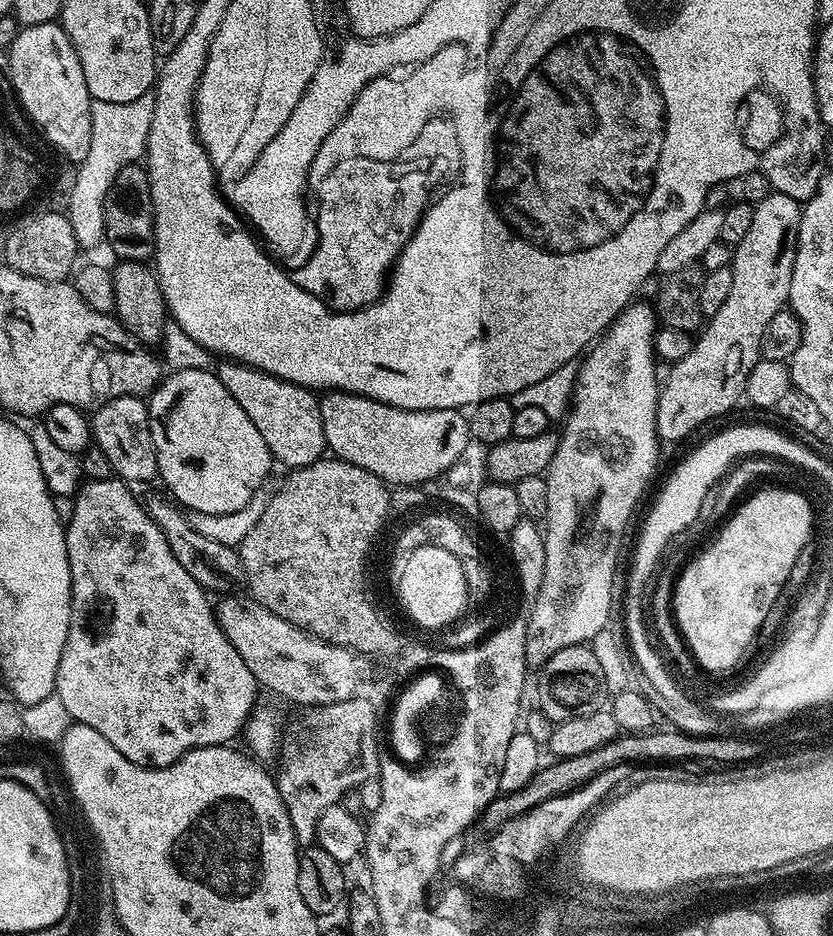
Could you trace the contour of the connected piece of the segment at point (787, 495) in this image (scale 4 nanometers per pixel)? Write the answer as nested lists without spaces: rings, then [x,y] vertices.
[[[764,488],[742,504],[723,521],[724,529],[717,534],[716,541],[685,566],[684,573],[674,584],[675,625],[691,659],[708,672],[724,672],[743,658],[756,631],[767,622],[784,583],[791,578],[812,536],[812,504],[800,492],[791,492],[788,488]]]

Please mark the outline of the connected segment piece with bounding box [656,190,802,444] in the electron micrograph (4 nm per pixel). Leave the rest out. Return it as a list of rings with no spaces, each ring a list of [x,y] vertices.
[[[775,190],[754,204],[754,222],[750,226],[750,231],[746,234],[746,238],[742,238],[742,242],[734,245],[730,265],[734,283],[730,285],[730,295],[727,296],[726,302],[722,302],[718,314],[707,317],[702,331],[692,341],[690,354],[675,361],[669,367],[672,369],[669,370],[668,377],[665,380],[663,377],[660,384],[656,425],[661,441],[668,443],[669,440],[670,443],[676,444],[679,440],[686,439],[695,428],[726,415],[736,403],[741,403],[746,378],[750,378],[750,370],[754,370],[754,366],[762,359],[760,347],[762,334],[766,334],[766,325],[774,319],[774,314],[781,312],[788,304],[801,211],[801,201]]]

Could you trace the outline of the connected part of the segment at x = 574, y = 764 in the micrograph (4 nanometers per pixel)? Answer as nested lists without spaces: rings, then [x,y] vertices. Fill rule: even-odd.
[[[674,728],[667,729],[662,732],[660,732],[661,730],[650,730],[643,733],[622,734],[598,750],[586,750],[586,754],[561,756],[553,759],[551,761],[553,764],[545,763],[534,774],[534,778],[530,778],[530,782],[526,782],[526,786],[522,786],[522,790],[495,796],[490,802],[490,806],[486,806],[482,824],[485,824],[488,830],[498,829],[508,819],[518,818],[548,799],[568,795],[572,791],[586,786],[592,778],[596,778],[598,774],[618,763],[656,764],[668,759],[673,760],[677,754],[682,754],[682,756],[708,756],[708,758],[718,758],[718,760],[722,758],[726,765],[726,758],[736,758],[740,754],[736,736],[720,736],[718,741],[714,742],[710,736],[695,736]]]

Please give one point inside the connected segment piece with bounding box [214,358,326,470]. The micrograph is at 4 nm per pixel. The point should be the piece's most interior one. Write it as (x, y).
(288, 416)

